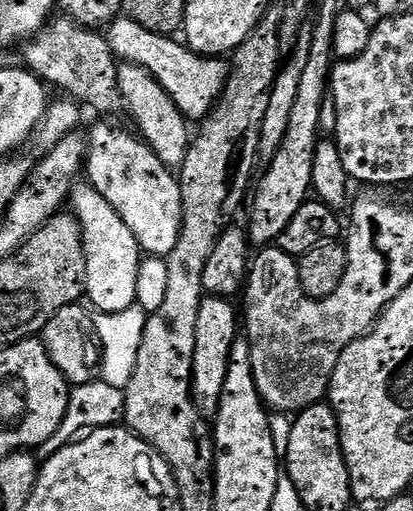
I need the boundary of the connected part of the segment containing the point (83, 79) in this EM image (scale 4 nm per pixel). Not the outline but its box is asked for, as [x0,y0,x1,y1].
[24,16,123,116]

